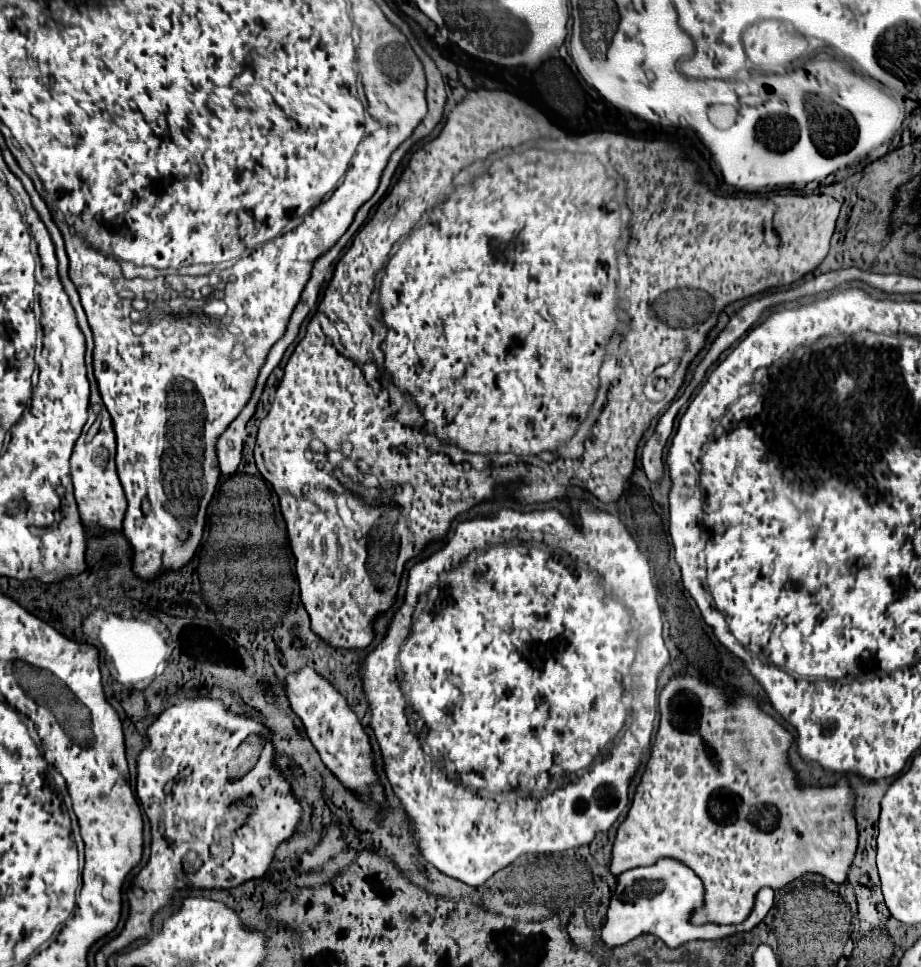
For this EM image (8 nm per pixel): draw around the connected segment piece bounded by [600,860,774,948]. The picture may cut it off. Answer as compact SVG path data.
M660 860L648 868L632 868L616 878L616 890L610 898L600 938L608 948L624 946L640 934L654 934L668 948L678 948L690 940L722 940L738 932L750 932L754 926L758 926L774 906L774 890L766 888L760 892L760 896L756 896L756 906L750 918L740 926L692 926L690 914L696 906L700 906L700 902L702 882L696 878L696 874L692 874L692 870L688 870L688 866L680 866L676 860Z

